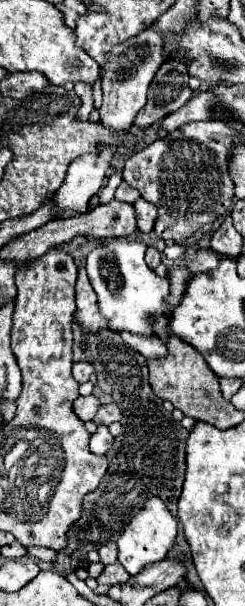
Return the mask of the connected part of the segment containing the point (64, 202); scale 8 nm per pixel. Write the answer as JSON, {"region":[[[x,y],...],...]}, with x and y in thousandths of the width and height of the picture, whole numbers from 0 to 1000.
{"region":[[[416,243],[416,249],[335,256],[302,269],[286,269],[261,305],[220,322],[237,351],[359,345],[359,332],[416,309],[465,252],[473,243]]]}

